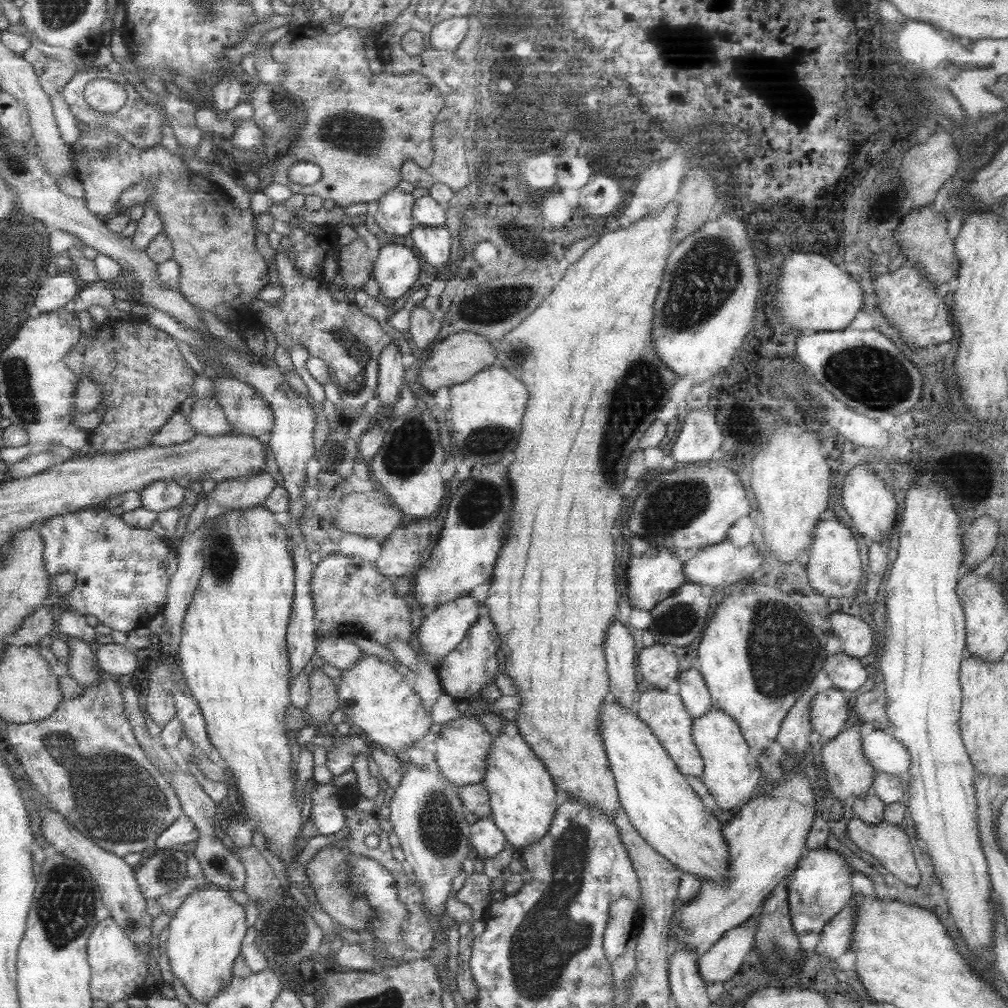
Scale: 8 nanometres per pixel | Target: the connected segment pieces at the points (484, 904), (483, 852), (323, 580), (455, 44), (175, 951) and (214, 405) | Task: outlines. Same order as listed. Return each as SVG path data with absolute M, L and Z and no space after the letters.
M479 868L469 875L467 885L457 893L459 901L473 909L476 919L483 918L491 904L494 894L491 892L491 886L491 878L488 878Z
M491 818L479 819L473 825L473 846L482 858L492 858L500 854L506 846L504 834L498 830Z
M330 555L316 565L312 590L319 629L325 637L358 635L389 646L393 640L408 641L414 636L410 604L398 596L395 580L382 574L375 562L361 556Z
M466 16L449 18L436 24L431 34L432 46L440 51L458 52L468 32L470 32L470 20Z
M209 882L178 910L169 925L167 956L177 980L181 980L198 1002L209 1004L232 984L234 964L240 958L249 934L246 908L238 904L230 890Z
M215 397L197 400L192 406L190 425L194 426L197 434L206 436L224 436L237 434L235 427L230 423L224 407Z

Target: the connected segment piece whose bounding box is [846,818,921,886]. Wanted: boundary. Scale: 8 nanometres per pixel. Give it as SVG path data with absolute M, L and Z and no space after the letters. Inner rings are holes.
M852 818L846 830L849 839L859 848L859 853L871 854L894 878L908 886L916 886L921 881L910 837L899 826L885 822L868 825L858 818Z

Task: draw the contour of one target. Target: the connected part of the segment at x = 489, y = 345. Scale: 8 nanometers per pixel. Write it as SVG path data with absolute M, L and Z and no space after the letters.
M460 332L437 343L430 358L421 366L419 380L426 390L436 393L444 386L453 387L472 380L480 371L493 367L497 362L497 348L494 342L478 332Z

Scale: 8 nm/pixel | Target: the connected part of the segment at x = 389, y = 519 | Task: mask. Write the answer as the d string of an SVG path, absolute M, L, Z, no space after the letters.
M381 487L354 492L343 498L336 524L346 533L384 542L404 522L405 513Z

